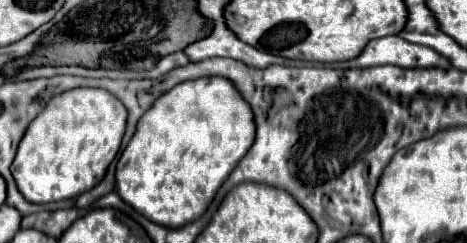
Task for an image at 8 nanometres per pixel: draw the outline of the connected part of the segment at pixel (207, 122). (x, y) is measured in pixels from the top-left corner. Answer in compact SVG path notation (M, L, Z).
M200 77L184 81L160 95L140 119L138 129L116 165L118 195L150 221L164 227L182 227L196 221L212 203L214 195L248 153L256 139L252 107L244 101L234 83L224 77Z

